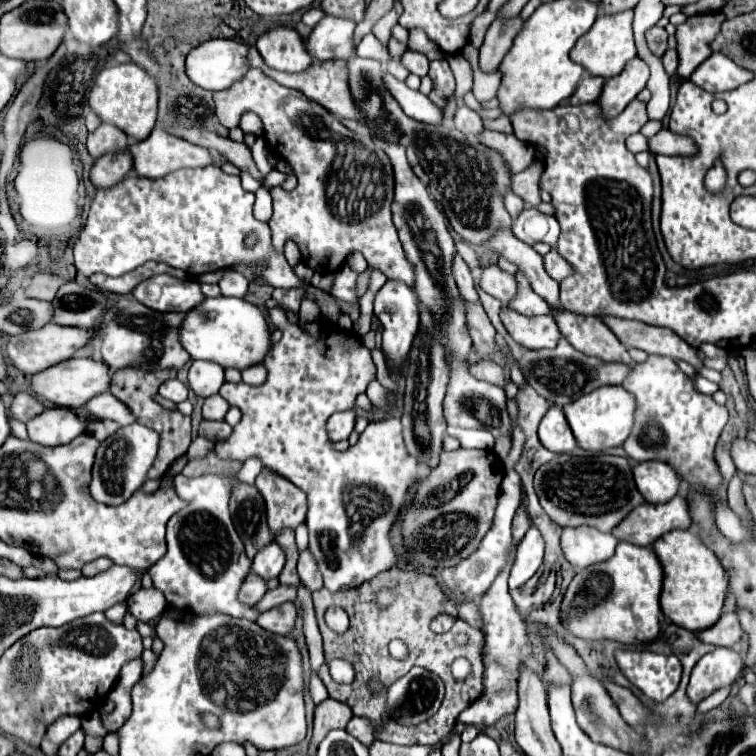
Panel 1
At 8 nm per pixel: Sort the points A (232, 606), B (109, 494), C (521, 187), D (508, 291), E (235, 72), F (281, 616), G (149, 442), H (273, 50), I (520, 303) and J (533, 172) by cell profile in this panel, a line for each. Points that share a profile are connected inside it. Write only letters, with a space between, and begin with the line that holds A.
A
B G
C J
D
E
F
H
I

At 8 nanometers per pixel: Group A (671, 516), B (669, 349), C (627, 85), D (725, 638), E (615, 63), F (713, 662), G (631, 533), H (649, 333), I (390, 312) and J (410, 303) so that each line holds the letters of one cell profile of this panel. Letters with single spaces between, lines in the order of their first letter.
A G
B H
C
D
E
F
I J

